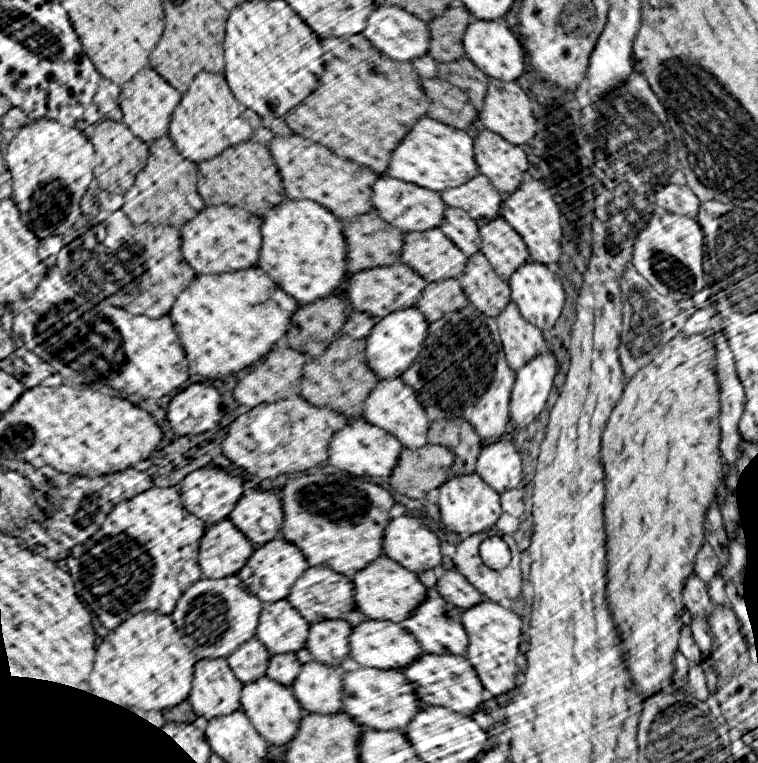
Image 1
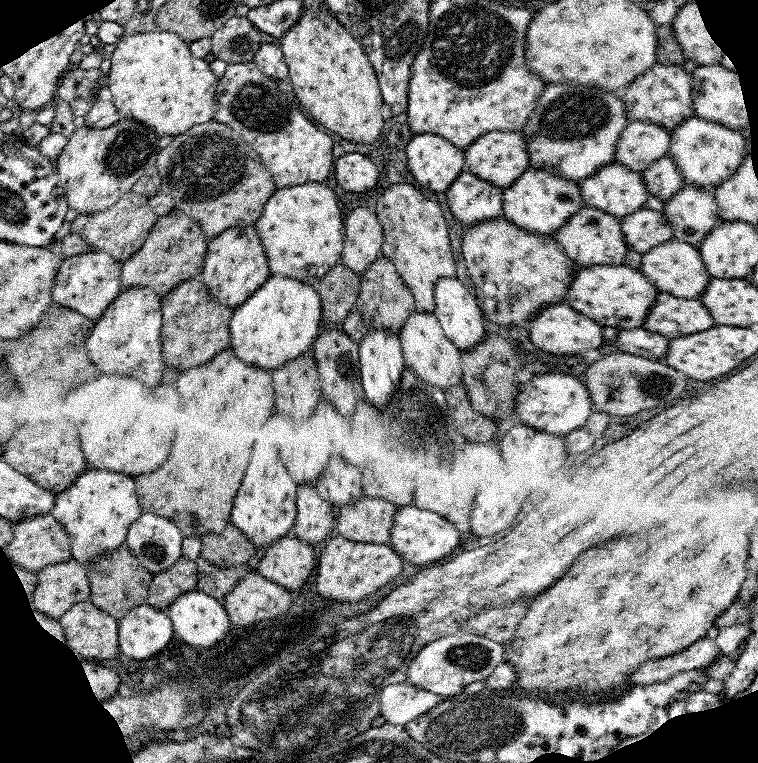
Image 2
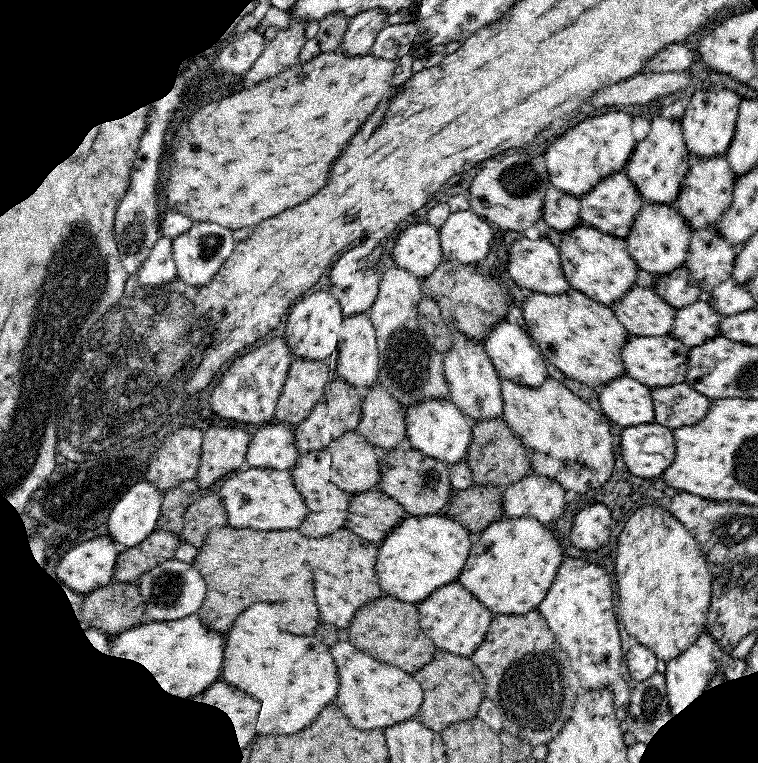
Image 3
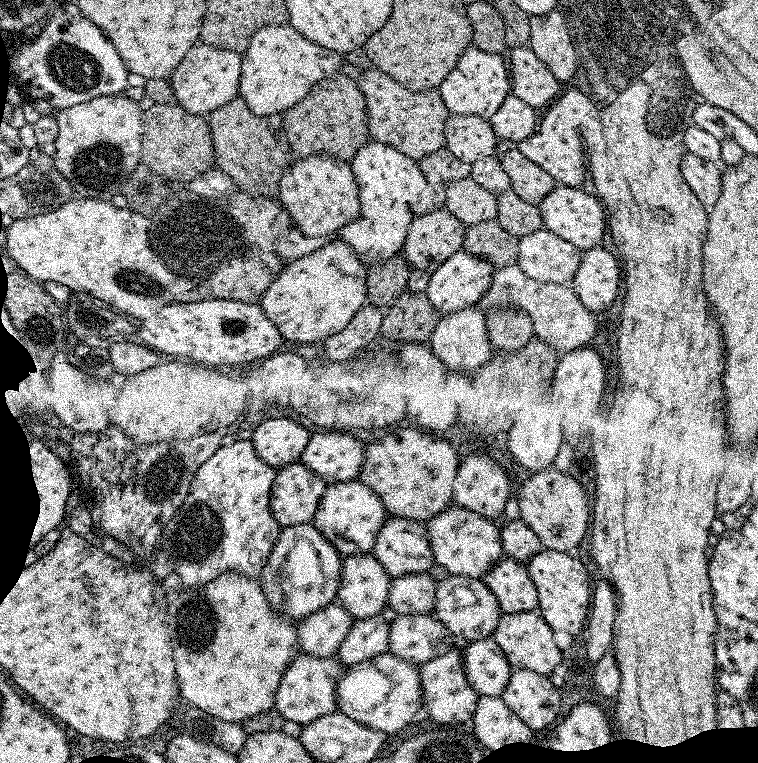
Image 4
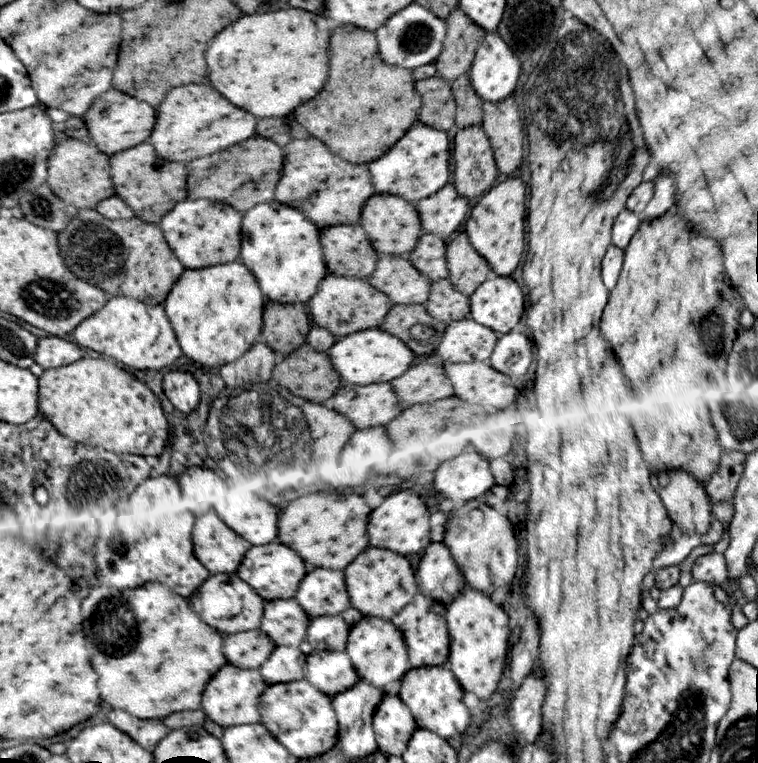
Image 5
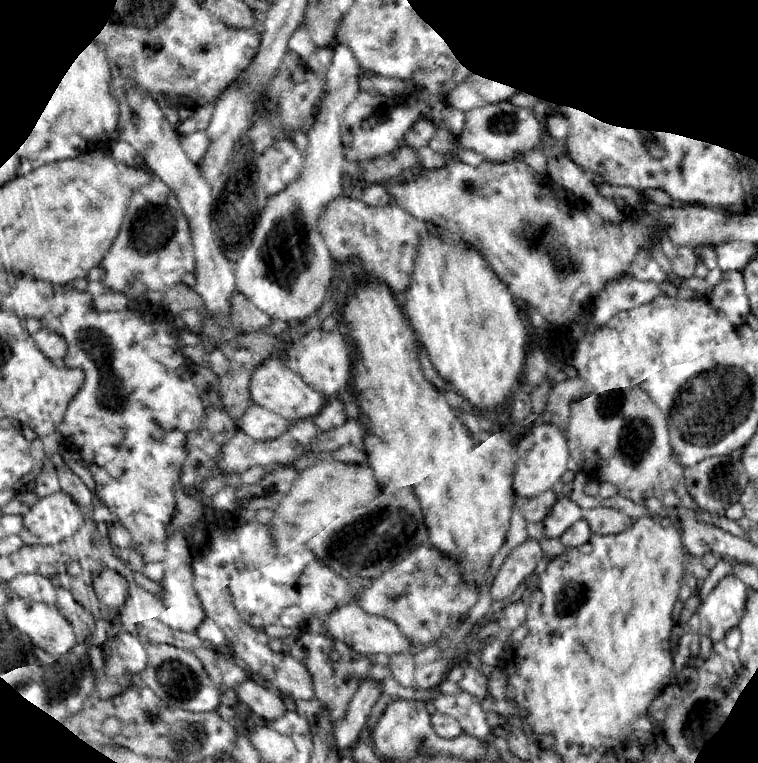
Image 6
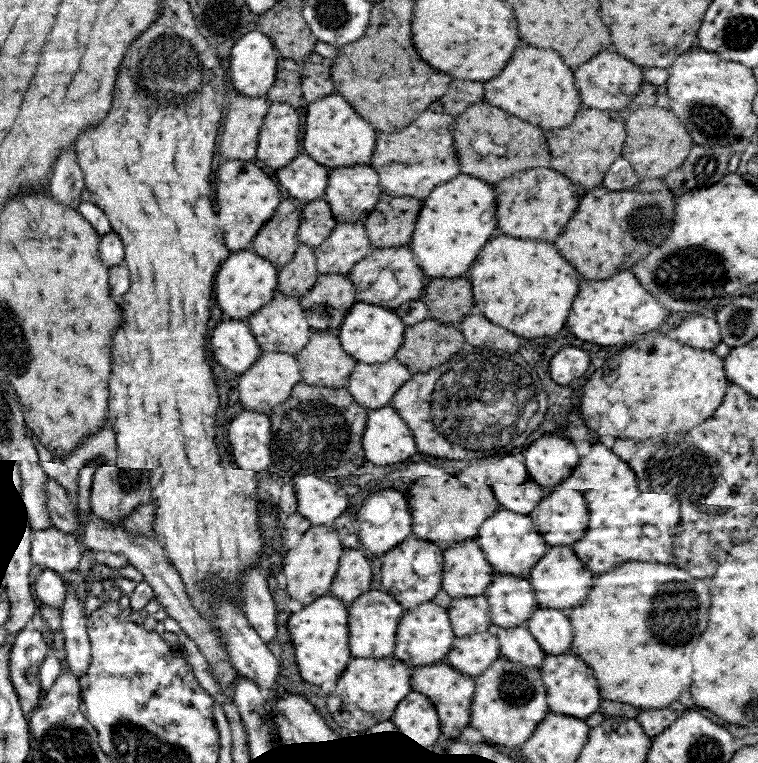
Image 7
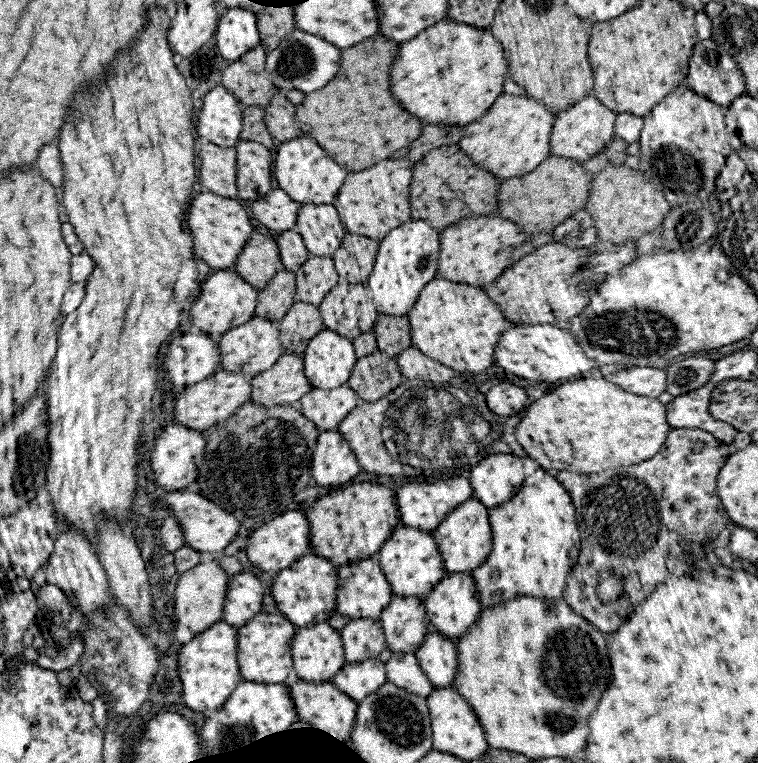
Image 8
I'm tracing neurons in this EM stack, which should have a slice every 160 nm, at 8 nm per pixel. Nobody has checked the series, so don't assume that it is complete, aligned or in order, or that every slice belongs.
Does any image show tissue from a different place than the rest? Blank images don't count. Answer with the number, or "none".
6

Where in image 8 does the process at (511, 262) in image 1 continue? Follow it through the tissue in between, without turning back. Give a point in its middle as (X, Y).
(258, 266)

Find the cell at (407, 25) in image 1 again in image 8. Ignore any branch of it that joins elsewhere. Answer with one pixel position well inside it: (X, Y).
(301, 62)

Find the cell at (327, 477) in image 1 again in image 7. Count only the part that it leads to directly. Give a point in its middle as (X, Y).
(447, 507)

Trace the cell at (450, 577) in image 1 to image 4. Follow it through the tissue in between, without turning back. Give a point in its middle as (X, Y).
(519, 543)

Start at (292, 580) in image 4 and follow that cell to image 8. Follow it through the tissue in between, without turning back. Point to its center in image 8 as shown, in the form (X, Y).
(453, 605)

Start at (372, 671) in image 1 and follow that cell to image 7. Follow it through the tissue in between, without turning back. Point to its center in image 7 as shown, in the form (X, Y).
(415, 719)

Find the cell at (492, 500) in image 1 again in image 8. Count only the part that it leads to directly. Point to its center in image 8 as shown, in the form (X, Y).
(207, 529)

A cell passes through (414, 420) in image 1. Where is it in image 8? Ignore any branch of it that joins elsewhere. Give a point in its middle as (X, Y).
(328, 409)

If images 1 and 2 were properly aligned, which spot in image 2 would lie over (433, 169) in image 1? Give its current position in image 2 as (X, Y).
(278, 483)

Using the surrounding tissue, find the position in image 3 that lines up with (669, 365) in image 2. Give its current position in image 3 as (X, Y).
(553, 186)

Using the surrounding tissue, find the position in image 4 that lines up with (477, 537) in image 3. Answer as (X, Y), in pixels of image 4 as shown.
(357, 277)

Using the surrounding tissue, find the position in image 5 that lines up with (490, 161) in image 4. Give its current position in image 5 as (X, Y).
(425, 247)

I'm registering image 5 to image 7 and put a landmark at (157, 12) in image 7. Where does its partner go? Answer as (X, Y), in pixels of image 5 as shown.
(591, 11)

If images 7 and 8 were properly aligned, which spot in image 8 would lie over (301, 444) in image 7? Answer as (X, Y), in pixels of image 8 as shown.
(246, 470)

